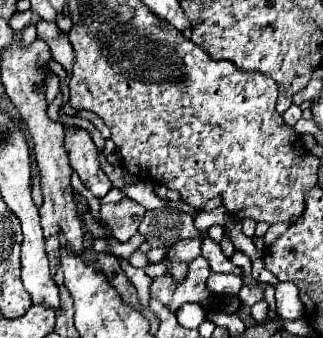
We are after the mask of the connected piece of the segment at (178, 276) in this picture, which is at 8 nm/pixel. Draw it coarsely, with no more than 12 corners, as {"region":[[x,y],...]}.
{"region":[[172,263],[168,275],[174,283],[182,283],[188,271],[186,263]]}

